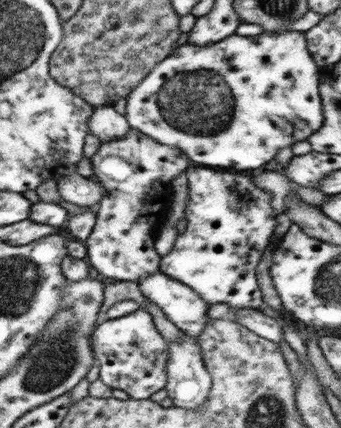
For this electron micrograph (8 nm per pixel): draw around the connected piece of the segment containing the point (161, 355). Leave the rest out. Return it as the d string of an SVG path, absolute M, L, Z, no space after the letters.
M139 307L136 311L119 317L118 319L101 320L101 324L93 331L92 346L96 362L100 367L100 380L112 390L126 391L132 399L148 399L156 391L165 389L167 383L167 361L169 358L169 344L158 333L151 313Z

